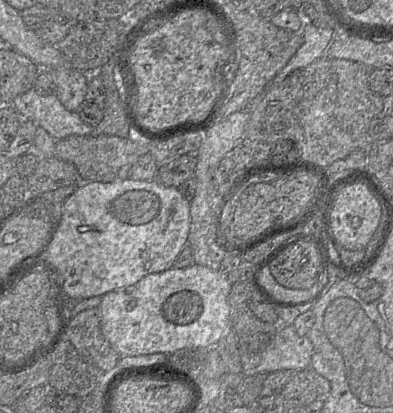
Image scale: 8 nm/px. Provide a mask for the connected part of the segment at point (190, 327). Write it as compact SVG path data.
M193 264L148 274L131 287L102 295L97 307L101 332L120 356L212 348L232 333L228 304L231 287L217 266Z

